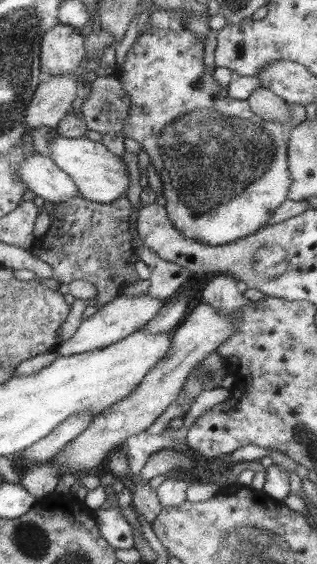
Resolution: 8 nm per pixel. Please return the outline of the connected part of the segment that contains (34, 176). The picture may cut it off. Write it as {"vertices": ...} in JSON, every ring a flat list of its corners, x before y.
{"vertices":[[33,154,18,167,18,175,37,197,51,203,79,198,75,182,49,156]]}

